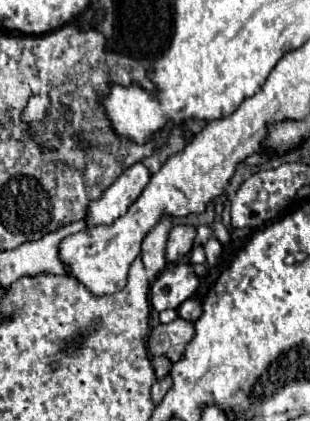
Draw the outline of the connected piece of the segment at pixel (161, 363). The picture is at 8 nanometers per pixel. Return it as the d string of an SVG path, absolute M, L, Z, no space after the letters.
M156 356L156 358L152 358L152 368L154 368L156 376L158 376L158 378L162 378L162 374L168 374L168 372L170 372L172 364L170 364L170 360L168 360L168 358Z

